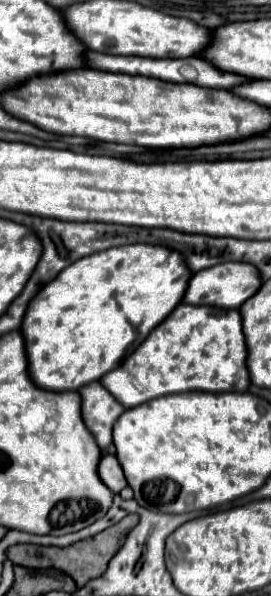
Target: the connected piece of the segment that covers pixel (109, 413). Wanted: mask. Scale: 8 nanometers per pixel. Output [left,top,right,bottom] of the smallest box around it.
[79,381,125,449]

